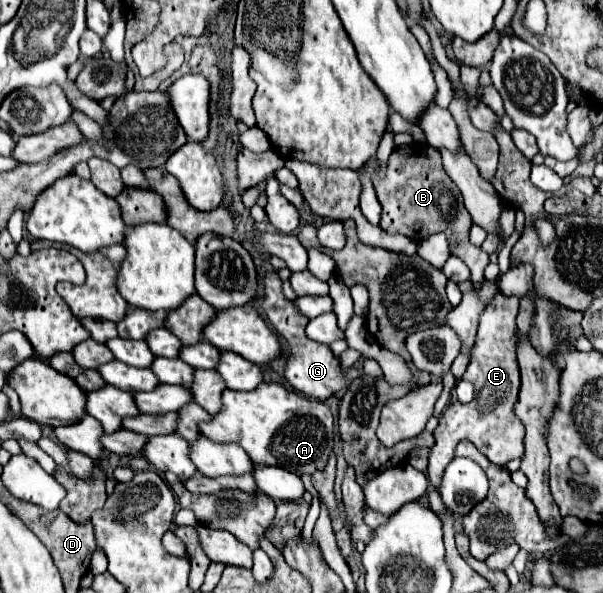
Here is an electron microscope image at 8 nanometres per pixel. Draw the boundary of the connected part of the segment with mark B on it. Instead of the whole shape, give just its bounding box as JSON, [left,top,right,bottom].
[357,144,489,284]

